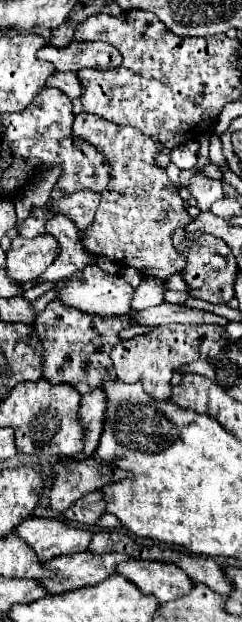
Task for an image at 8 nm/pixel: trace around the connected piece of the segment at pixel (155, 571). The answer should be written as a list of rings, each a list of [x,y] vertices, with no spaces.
[[[128,560],[118,566],[118,574],[132,580],[144,594],[154,594],[160,602],[180,598],[194,586],[182,568],[168,562],[154,560]]]

